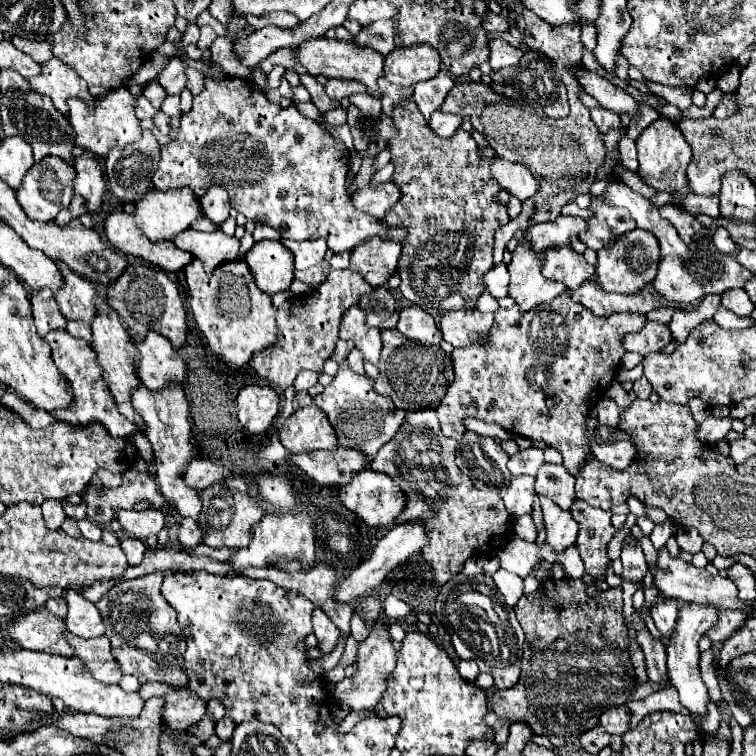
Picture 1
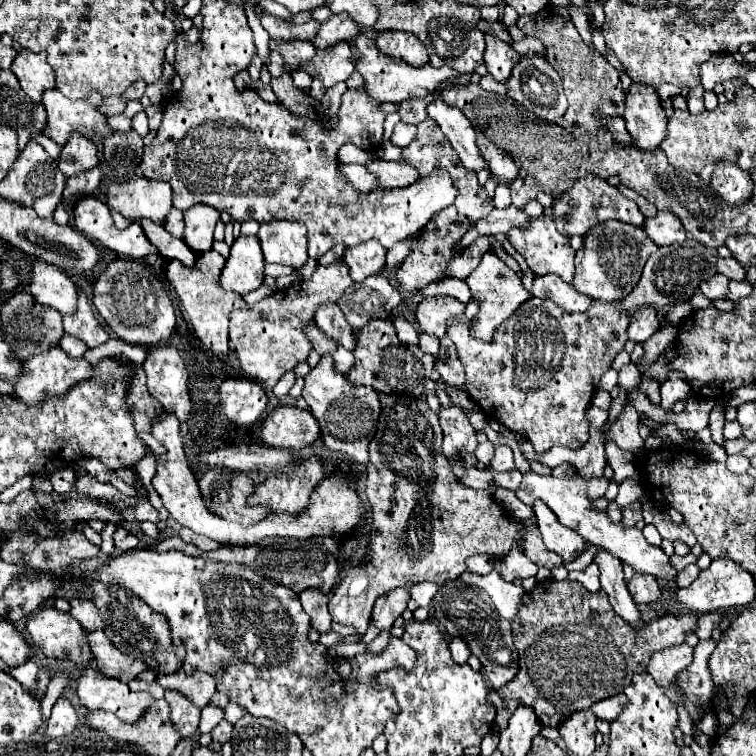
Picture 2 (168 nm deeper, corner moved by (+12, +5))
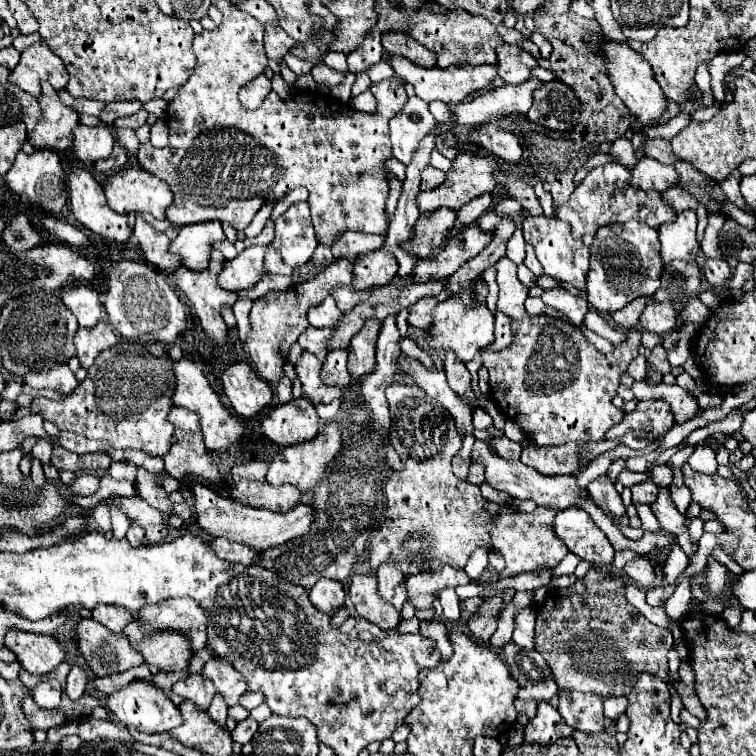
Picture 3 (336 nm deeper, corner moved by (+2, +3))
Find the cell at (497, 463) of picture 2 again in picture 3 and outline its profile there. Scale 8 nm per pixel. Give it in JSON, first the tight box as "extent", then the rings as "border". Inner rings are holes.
{"extent":[492,435,522,461],"border":[[[502,435],[502,437],[492,437],[492,449],[494,449],[500,457],[510,459],[510,461],[520,459],[520,451],[522,451],[520,443],[510,441],[510,439],[504,437],[504,435]]]}

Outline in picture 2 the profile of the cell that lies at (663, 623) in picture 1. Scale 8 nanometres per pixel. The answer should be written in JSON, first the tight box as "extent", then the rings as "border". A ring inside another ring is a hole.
{"extent":[628,573,662,605],"border":[[[634,573],[632,581],[628,583],[628,591],[632,593],[632,599],[638,605],[654,605],[662,597],[658,581],[654,577],[646,577],[642,573]]]}

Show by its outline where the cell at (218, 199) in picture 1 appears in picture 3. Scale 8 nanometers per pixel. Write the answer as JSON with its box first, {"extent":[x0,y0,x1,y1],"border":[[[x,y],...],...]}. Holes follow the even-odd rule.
{"extent":[170,221,224,271],"border":[[[218,221],[186,225],[170,243],[170,253],[182,259],[182,267],[190,271],[202,271],[208,267],[212,243],[220,239],[224,239],[224,233]]]}

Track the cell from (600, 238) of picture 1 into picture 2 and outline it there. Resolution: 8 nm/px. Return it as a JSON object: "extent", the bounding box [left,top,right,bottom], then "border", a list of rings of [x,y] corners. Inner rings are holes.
{"extent":[552,175,644,237],"border":[[[588,175],[588,177],[580,179],[578,183],[574,183],[574,187],[568,193],[558,197],[558,201],[552,205],[552,209],[554,209],[554,215],[556,215],[556,229],[564,237],[574,237],[574,235],[584,237],[594,225],[604,223],[608,219],[624,221],[624,223],[638,225],[638,227],[644,225],[644,215],[640,213],[636,203],[626,199],[616,187],[608,185],[606,179],[600,179],[596,175]]]}

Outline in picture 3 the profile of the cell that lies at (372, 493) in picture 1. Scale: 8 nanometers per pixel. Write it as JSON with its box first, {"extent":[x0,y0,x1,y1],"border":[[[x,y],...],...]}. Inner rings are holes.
{"extent":[192,485,314,551],"border":[[[194,485],[192,491],[194,491],[194,503],[198,507],[198,525],[204,531],[208,531],[214,537],[226,537],[230,541],[246,543],[250,547],[256,547],[258,551],[266,551],[270,547],[276,547],[290,539],[298,539],[306,535],[310,523],[314,521],[314,509],[304,503],[292,507],[286,513],[272,513],[268,509],[248,507],[248,505],[240,505],[230,499],[224,499],[204,485]]]}

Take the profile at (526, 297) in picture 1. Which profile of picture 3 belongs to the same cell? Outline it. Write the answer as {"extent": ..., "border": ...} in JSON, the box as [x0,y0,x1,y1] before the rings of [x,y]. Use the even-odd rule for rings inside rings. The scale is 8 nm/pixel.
{"extent":[426,289,494,363],"border":[[[464,289],[462,293],[438,303],[432,313],[432,327],[426,331],[426,345],[436,351],[454,351],[462,363],[468,363],[478,349],[488,347],[494,341],[494,317],[488,307],[476,307],[474,293]]]}

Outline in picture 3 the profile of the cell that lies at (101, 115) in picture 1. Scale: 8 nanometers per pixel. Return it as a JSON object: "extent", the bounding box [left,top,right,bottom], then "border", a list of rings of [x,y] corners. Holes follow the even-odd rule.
{"extent":[28,83,78,151],"border":[[[42,83],[42,95],[38,97],[38,103],[40,103],[40,109],[42,109],[42,115],[34,127],[32,133],[28,133],[28,143],[34,147],[34,149],[50,149],[50,151],[64,151],[72,145],[72,131],[74,127],[78,125],[78,113],[70,107],[66,107],[58,95],[56,95],[56,89],[50,87],[50,83]]]}

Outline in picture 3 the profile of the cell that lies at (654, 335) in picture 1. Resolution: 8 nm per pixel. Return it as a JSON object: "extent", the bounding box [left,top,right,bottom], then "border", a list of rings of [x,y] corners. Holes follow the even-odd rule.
{"extent":[638,299,676,335],"border":[[[646,299],[646,307],[640,315],[640,323],[638,327],[656,335],[664,335],[670,333],[676,325],[676,311],[674,305],[670,301],[654,301],[654,299]]]}

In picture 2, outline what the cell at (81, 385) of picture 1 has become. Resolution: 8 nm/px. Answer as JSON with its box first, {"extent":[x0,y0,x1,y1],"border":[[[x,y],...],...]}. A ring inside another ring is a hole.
{"extent":[14,345,94,407],"border":[[[52,345],[52,349],[40,353],[40,355],[30,357],[24,363],[24,367],[28,369],[28,373],[22,375],[16,381],[14,393],[16,393],[16,397],[20,397],[30,407],[36,407],[36,405],[40,405],[40,403],[44,403],[44,401],[48,401],[52,397],[64,395],[64,393],[68,393],[68,389],[72,389],[80,381],[88,381],[94,375],[92,363],[88,363],[86,359],[72,359],[72,357],[68,357],[58,345]]]}

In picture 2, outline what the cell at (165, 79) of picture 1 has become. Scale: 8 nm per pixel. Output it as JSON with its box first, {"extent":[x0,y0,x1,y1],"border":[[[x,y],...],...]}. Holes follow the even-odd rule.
{"extent":[122,81,146,101],"border":[[[136,81],[136,83],[132,83],[128,89],[126,89],[126,93],[122,93],[122,97],[126,99],[126,101],[132,101],[132,99],[140,99],[142,95],[144,95],[144,91],[146,91],[146,81]]]}

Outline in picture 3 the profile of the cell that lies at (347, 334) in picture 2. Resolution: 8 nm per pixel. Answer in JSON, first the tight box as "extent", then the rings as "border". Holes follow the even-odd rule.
{"extent":[306,295,342,327],"border":[[[328,295],[318,307],[312,307],[306,313],[306,319],[312,327],[334,327],[334,323],[342,317],[342,311],[338,311],[332,295]]]}

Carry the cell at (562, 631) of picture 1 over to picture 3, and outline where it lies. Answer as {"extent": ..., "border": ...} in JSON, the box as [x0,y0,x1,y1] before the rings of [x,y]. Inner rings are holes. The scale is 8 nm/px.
{"extent":[536,565,674,697],"border":[[[592,565],[586,577],[578,579],[574,585],[566,589],[552,589],[546,601],[538,607],[536,647],[548,661],[560,691],[566,687],[572,691],[590,691],[602,697],[614,697],[614,695],[628,695],[632,691],[634,677],[640,671],[650,671],[652,675],[662,677],[664,681],[670,679],[666,655],[668,655],[668,649],[672,649],[674,645],[672,633],[656,627],[640,611],[636,611],[626,601],[624,589],[626,585],[620,581],[612,581],[606,569]]]}

